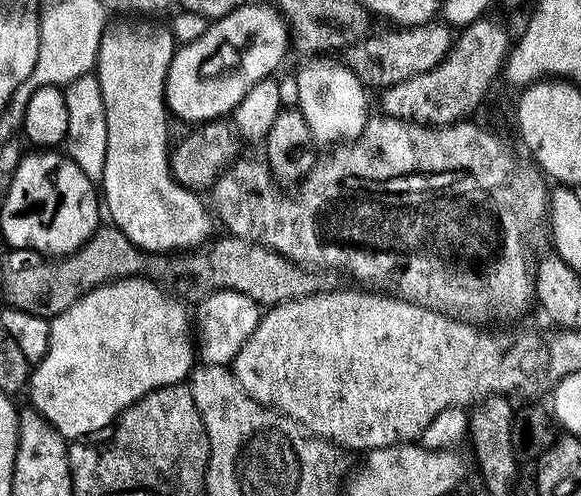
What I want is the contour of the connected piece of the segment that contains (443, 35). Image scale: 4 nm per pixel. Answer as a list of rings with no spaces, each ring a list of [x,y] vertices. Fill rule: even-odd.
[[[444,22],[419,24],[416,28],[401,26],[389,31],[393,32],[381,32],[378,36],[366,35],[344,49],[345,67],[352,70],[355,78],[359,78],[359,82],[364,84],[366,89],[384,90],[415,74],[431,70],[440,60],[444,60],[455,39],[454,29]]]

